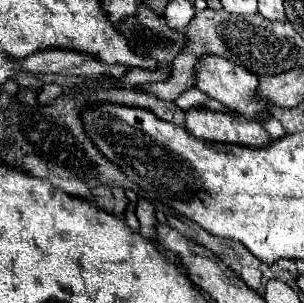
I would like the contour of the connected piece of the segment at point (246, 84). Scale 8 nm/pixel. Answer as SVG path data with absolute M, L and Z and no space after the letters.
M205 54L205 56L199 56L199 60L195 64L195 74L197 74L197 88L203 94L207 94L209 98L219 100L223 106L227 106L231 110L237 110L239 114L243 114L247 118L255 118L257 112L267 108L265 102L255 98L255 90L259 86L259 78L255 74L247 72L239 64L233 64L233 62L221 58L221 56L215 56L215 54Z

